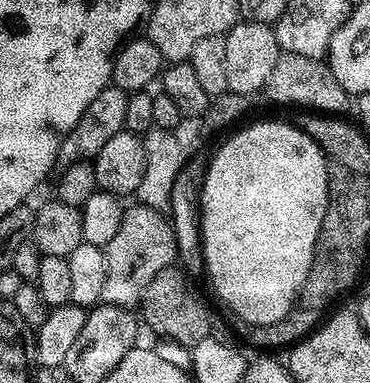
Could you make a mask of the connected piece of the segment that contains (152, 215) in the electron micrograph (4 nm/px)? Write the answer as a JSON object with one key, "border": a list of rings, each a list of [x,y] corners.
{"border":[[[140,205],[125,207],[125,216],[115,237],[111,237],[111,241],[104,248],[107,278],[103,284],[101,303],[126,309],[136,308],[147,293],[147,285],[151,285],[155,273],[159,273],[164,267],[174,266],[178,258],[172,222],[162,212]]]}

